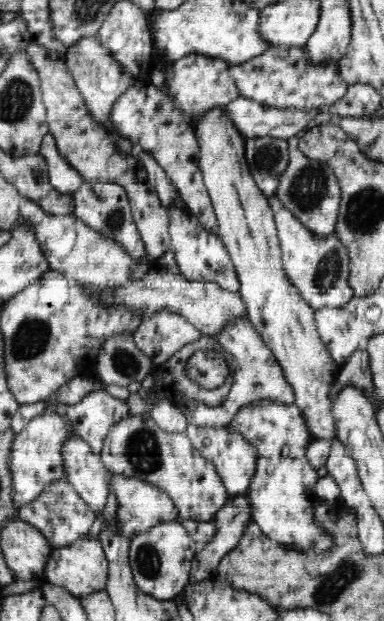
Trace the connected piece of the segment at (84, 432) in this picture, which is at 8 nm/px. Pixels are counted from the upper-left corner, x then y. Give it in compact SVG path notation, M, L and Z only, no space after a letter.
M99 389L82 398L76 405L60 403L54 412L68 421L97 455L101 454L109 428L131 416L124 400Z

